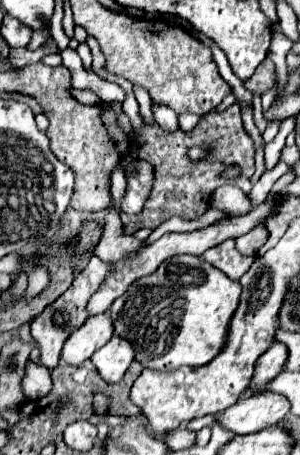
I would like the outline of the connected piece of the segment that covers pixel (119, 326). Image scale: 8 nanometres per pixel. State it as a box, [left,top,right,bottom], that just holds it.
[112,256,240,370]

